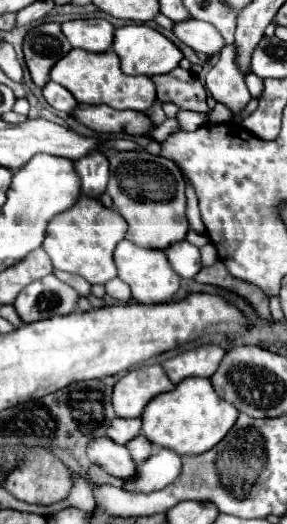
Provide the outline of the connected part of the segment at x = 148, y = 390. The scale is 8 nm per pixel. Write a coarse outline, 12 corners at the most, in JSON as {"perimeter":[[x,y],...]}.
{"perimeter":[[156,364],[118,378],[112,406],[120,418],[136,418],[174,384]]}

